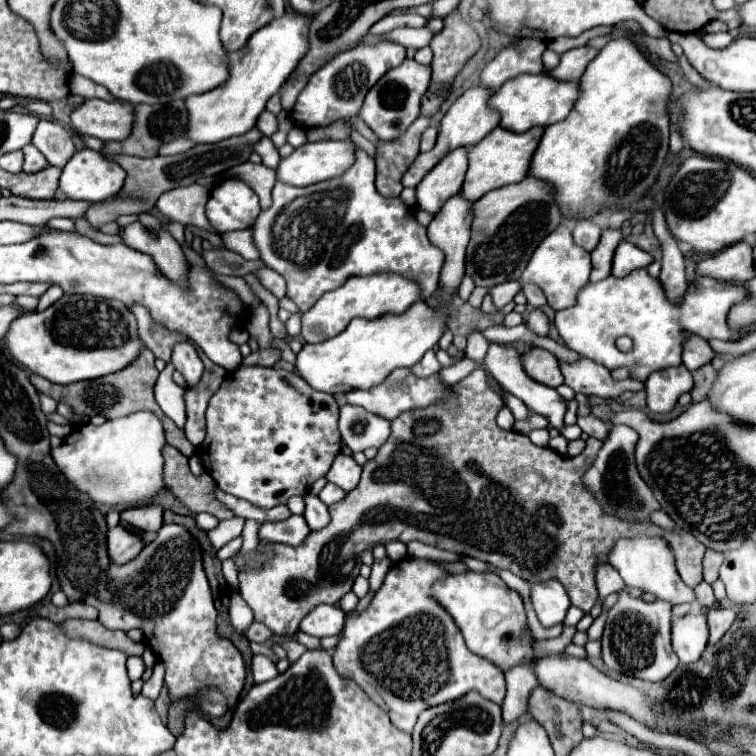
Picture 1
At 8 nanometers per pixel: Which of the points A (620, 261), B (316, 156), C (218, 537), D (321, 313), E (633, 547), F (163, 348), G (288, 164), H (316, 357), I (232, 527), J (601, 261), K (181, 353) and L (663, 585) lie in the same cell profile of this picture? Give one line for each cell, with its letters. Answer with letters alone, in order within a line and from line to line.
A
B G
C I
D
E L
F
H
J
K

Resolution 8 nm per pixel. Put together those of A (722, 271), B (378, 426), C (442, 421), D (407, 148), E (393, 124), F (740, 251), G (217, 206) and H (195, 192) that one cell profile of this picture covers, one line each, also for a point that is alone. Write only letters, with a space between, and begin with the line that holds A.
A F
B
C
D
E
G
H

